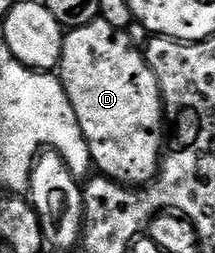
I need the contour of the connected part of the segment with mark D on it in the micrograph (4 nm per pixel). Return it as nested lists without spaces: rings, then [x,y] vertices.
[[[101,17],[88,25],[67,30],[56,74],[64,85],[64,93],[68,93],[68,101],[72,101],[84,141],[88,141],[91,164],[106,178],[137,189],[152,182],[162,166],[164,112],[162,87],[156,73],[146,64],[145,54],[139,48],[138,51],[134,48],[128,35],[125,30],[113,28]]]

